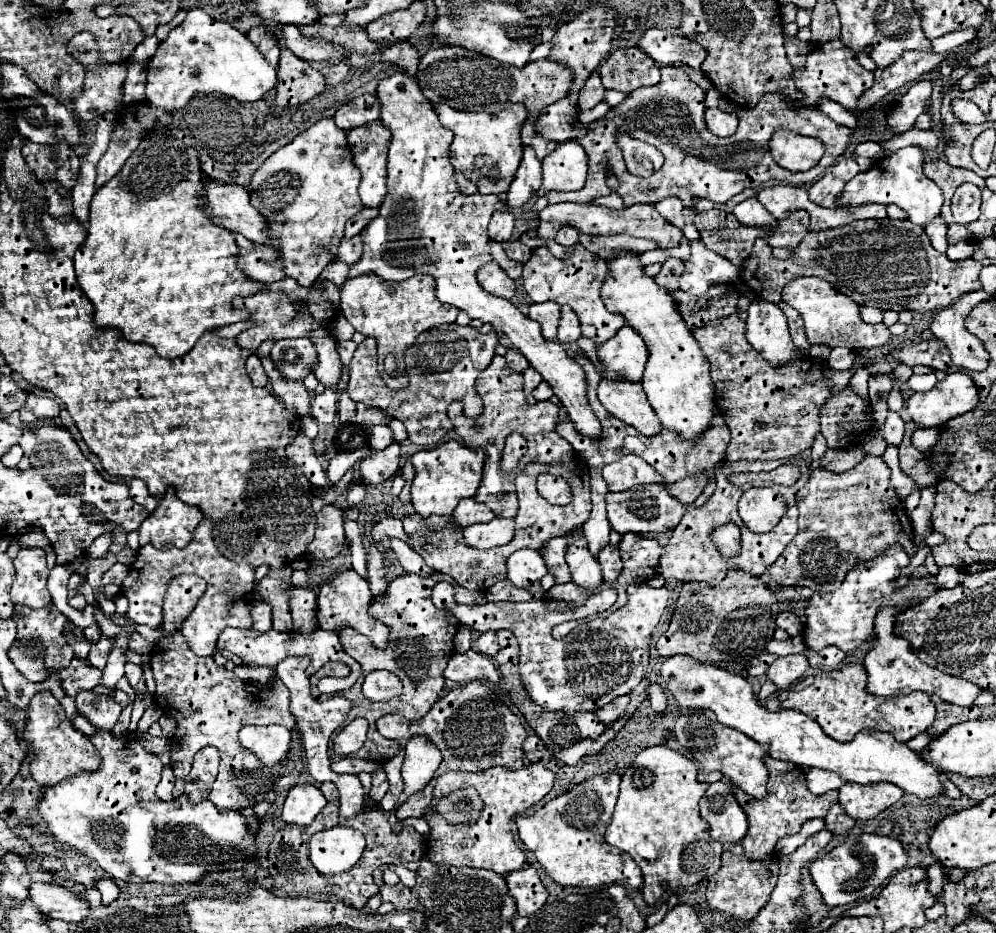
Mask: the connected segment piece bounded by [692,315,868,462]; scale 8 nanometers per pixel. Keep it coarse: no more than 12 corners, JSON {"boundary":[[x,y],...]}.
{"boundary":[[738,315],[692,331],[712,365],[729,462],[828,449],[830,393],[852,371],[774,369]]}

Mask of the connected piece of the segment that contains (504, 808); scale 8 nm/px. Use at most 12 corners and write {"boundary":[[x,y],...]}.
{"boundary":[[532,763],[518,771],[446,771],[434,799],[474,787],[474,823],[426,811],[428,859],[498,875],[526,863],[510,821],[554,785]]}

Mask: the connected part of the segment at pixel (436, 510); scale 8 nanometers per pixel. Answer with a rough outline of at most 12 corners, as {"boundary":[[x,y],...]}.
{"boundary":[[448,441],[412,455],[418,515],[474,497],[484,449]]}

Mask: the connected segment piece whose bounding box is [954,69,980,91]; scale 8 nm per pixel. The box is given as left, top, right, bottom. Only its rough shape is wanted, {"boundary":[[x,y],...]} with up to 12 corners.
{"boundary":[[970,69],[954,85],[960,91],[968,91],[976,87],[980,73]]}

